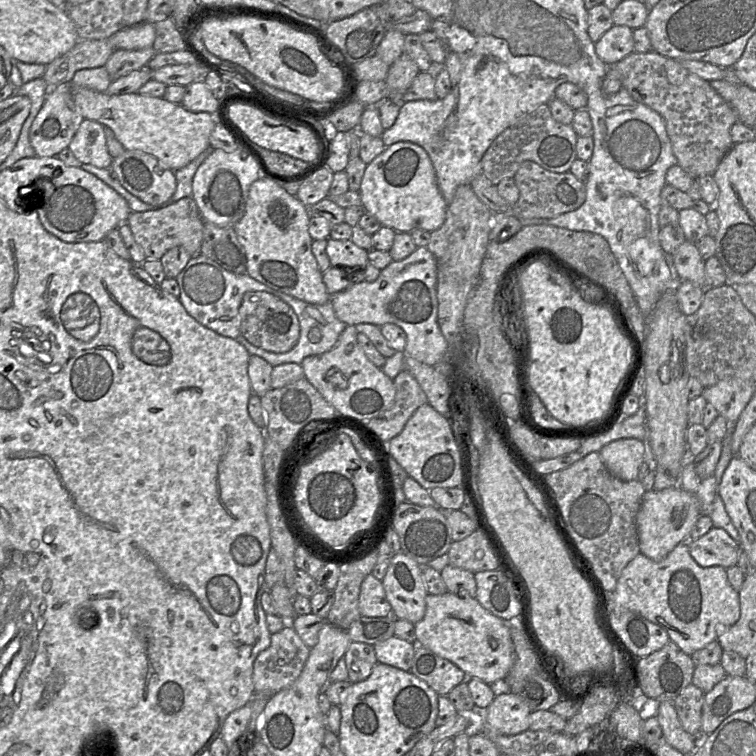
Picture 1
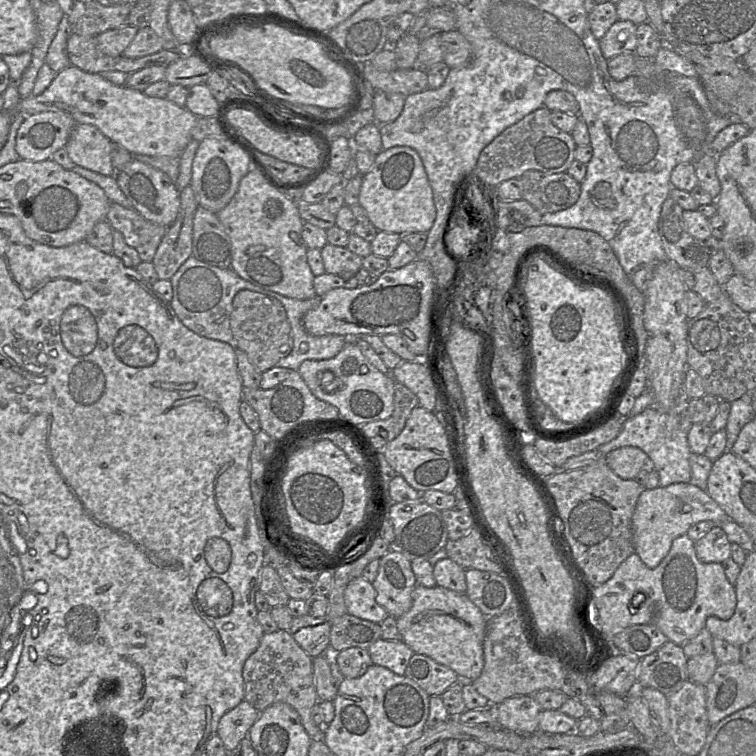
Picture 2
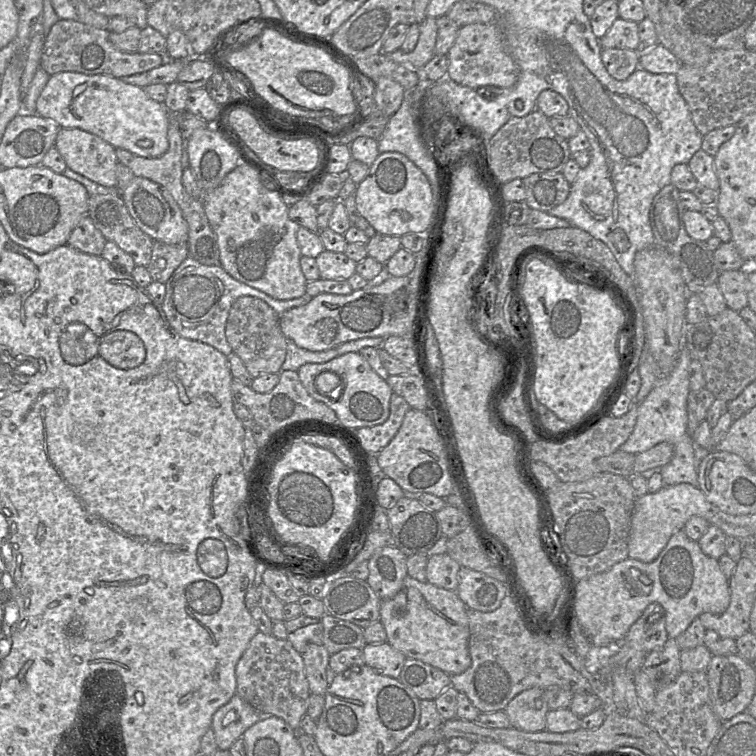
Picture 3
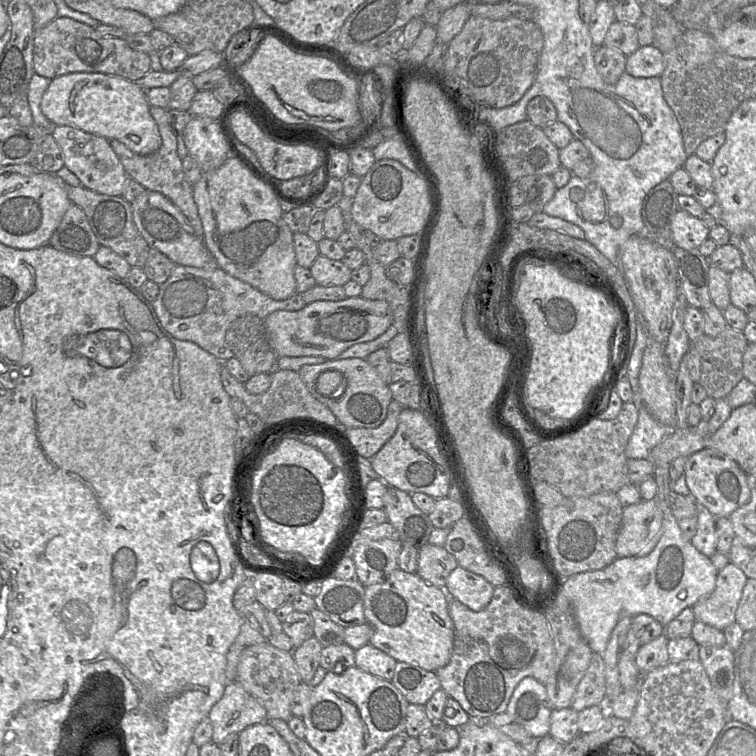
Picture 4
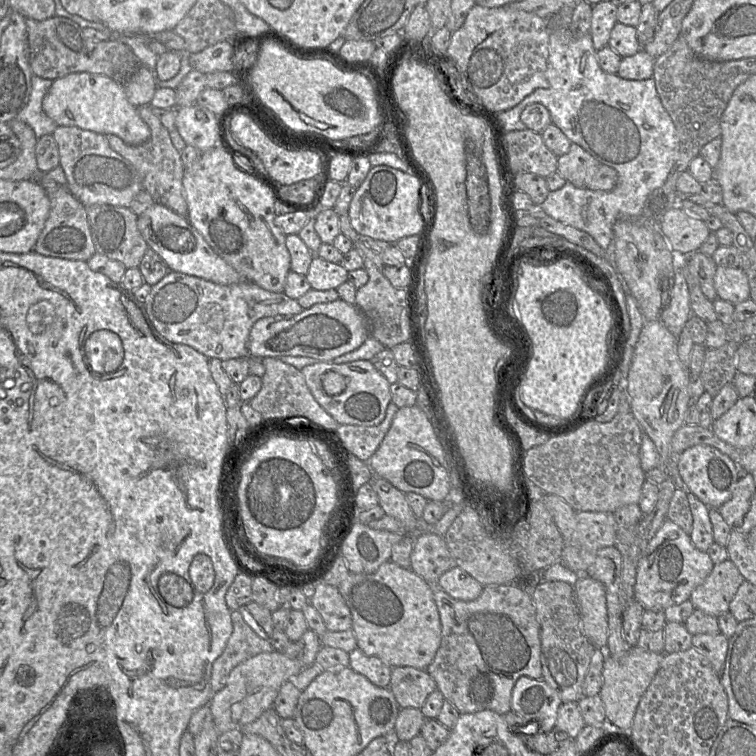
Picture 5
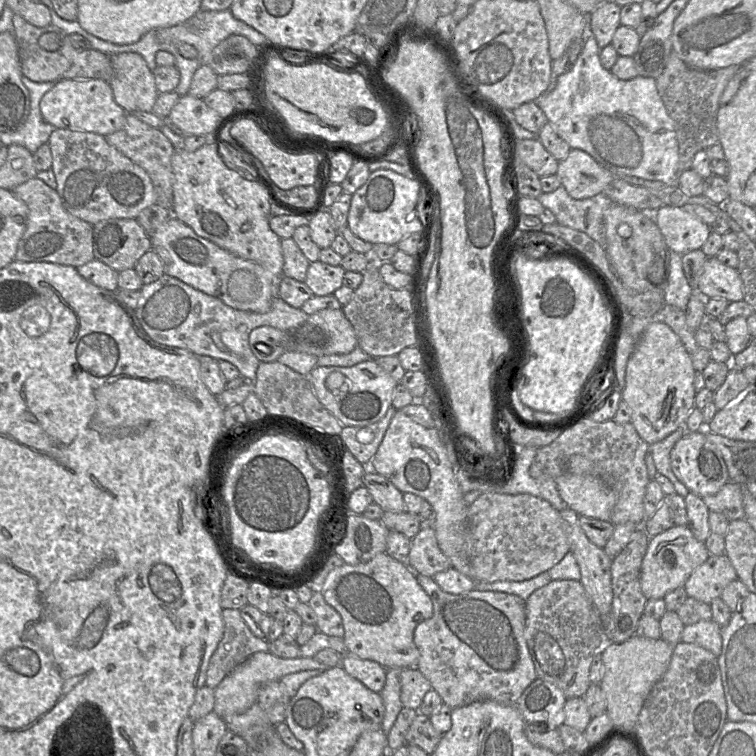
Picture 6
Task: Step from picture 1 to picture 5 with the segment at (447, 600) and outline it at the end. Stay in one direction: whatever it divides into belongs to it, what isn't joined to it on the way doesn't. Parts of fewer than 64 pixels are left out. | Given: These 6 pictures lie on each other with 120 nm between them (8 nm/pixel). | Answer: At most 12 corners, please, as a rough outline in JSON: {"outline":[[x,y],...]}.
{"outline":[[389,560],[337,588],[357,648],[426,670],[433,585]]}

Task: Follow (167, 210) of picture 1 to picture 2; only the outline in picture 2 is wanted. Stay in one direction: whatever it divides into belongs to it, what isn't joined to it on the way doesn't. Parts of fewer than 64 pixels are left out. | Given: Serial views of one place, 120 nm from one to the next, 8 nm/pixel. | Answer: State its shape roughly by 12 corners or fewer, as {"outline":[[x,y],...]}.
{"outline":[[111,203],[106,221],[143,262],[152,262],[168,227]]}

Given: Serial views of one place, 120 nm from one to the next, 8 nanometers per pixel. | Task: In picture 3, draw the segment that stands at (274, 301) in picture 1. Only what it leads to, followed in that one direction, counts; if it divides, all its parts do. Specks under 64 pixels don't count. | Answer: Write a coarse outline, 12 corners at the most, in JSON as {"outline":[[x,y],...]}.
{"outline":[[239,297],[225,336],[252,378],[280,374],[288,339],[266,302]]}

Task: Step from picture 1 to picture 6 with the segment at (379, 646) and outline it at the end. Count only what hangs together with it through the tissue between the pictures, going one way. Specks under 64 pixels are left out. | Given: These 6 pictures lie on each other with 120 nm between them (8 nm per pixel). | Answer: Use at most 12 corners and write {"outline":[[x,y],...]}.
{"outline":[[352,653],[340,666],[369,690],[382,691],[387,669]]}

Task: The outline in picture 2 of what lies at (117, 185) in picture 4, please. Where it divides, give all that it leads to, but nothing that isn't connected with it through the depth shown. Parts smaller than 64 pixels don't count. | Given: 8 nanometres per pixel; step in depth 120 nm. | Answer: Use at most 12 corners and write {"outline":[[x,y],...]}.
{"outline":[[76,124],[65,149],[77,166],[115,176],[112,142]]}

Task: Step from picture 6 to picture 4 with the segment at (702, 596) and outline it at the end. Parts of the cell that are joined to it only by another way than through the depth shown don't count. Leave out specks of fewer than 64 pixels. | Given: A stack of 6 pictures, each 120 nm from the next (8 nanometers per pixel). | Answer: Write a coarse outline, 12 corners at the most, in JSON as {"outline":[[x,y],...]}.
{"outline":[[729,562],[715,589],[693,606],[696,621],[723,631],[747,582]]}

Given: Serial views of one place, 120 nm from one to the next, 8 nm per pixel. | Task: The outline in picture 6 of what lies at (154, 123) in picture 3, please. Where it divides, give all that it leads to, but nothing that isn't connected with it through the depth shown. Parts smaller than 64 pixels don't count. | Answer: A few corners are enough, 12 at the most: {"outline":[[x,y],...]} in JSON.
{"outline":[[102,79],[61,80],[40,101],[57,129],[107,136],[127,112]]}

